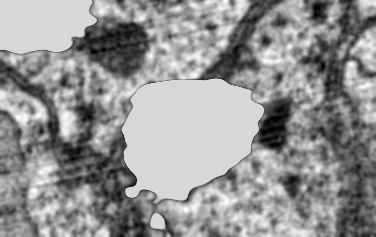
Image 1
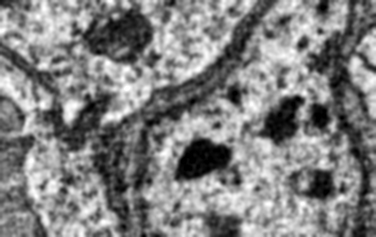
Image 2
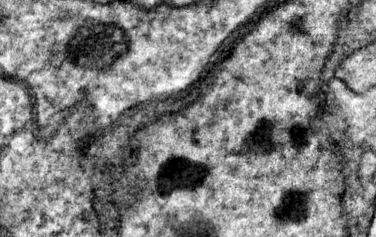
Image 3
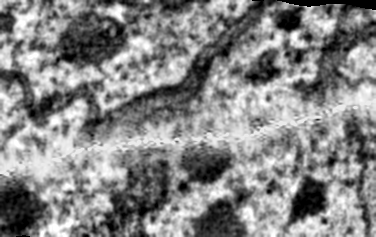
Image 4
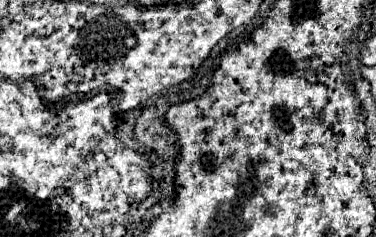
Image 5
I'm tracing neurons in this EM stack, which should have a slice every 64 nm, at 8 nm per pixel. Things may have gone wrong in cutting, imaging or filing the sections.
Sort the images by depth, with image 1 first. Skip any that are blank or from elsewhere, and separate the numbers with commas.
1, 2, 3, 4, 5

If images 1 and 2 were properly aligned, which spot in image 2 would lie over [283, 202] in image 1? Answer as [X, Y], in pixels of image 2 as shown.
[285, 196]

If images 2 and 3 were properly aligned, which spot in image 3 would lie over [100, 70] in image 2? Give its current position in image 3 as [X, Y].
[80, 81]

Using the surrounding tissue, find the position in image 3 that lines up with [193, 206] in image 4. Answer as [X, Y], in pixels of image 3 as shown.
[174, 214]

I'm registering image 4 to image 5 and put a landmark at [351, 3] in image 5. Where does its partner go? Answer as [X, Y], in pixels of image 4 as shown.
[338, 17]

